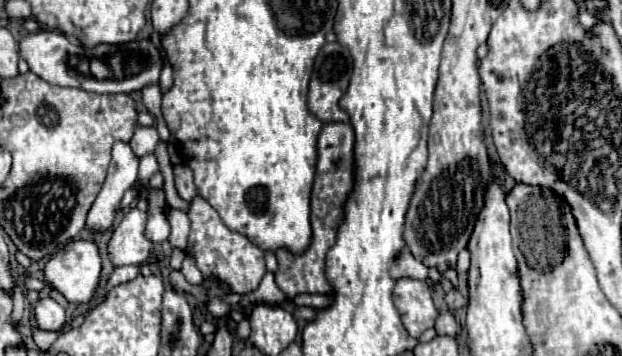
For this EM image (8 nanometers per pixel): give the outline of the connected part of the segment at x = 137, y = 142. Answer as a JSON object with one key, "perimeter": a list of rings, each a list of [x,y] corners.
{"perimeter":[[[139,125],[131,137],[131,147],[133,151],[143,157],[147,153],[155,153],[155,147],[157,147],[157,141],[159,141],[159,133],[157,133],[157,127],[143,127]]]}

